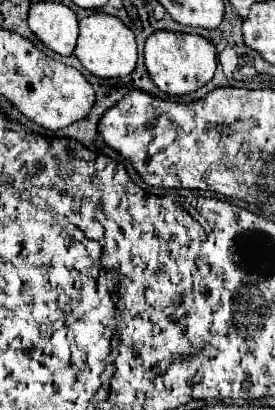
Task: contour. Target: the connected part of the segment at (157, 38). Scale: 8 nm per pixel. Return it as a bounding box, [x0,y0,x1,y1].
[145,31,217,95]

